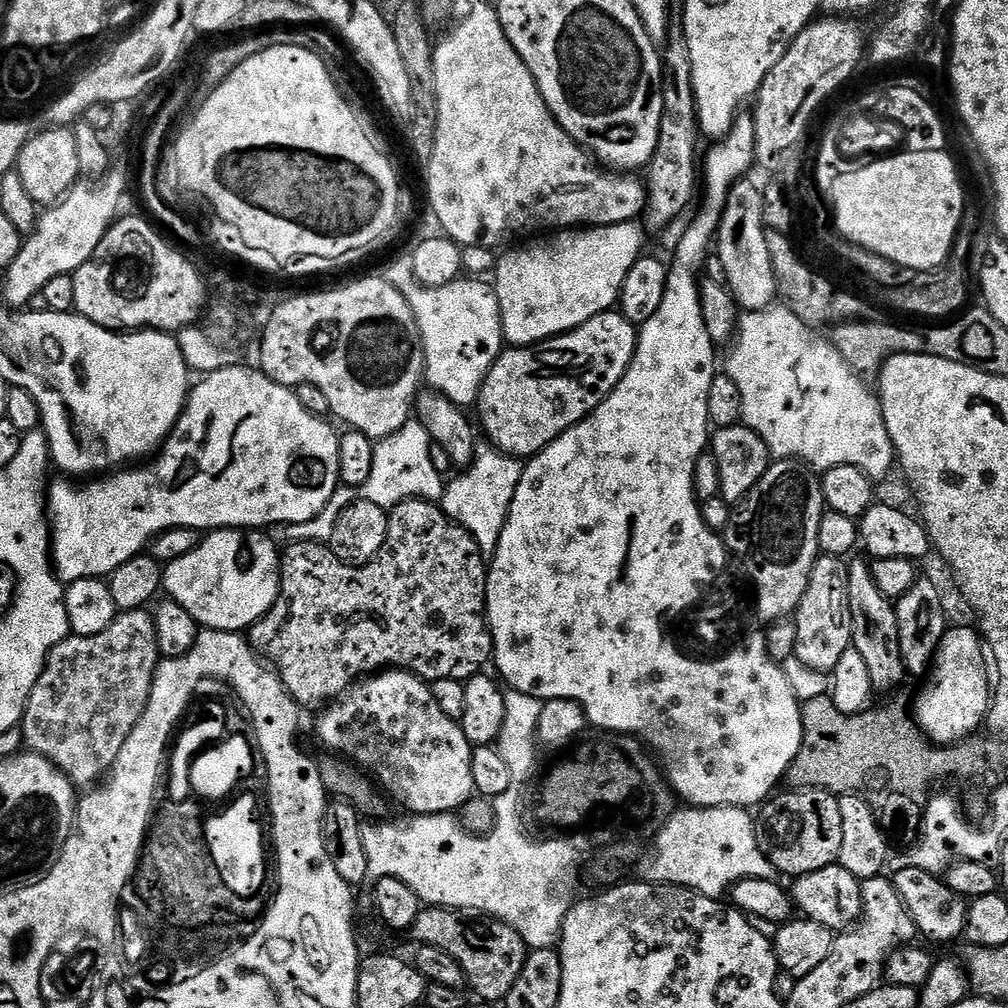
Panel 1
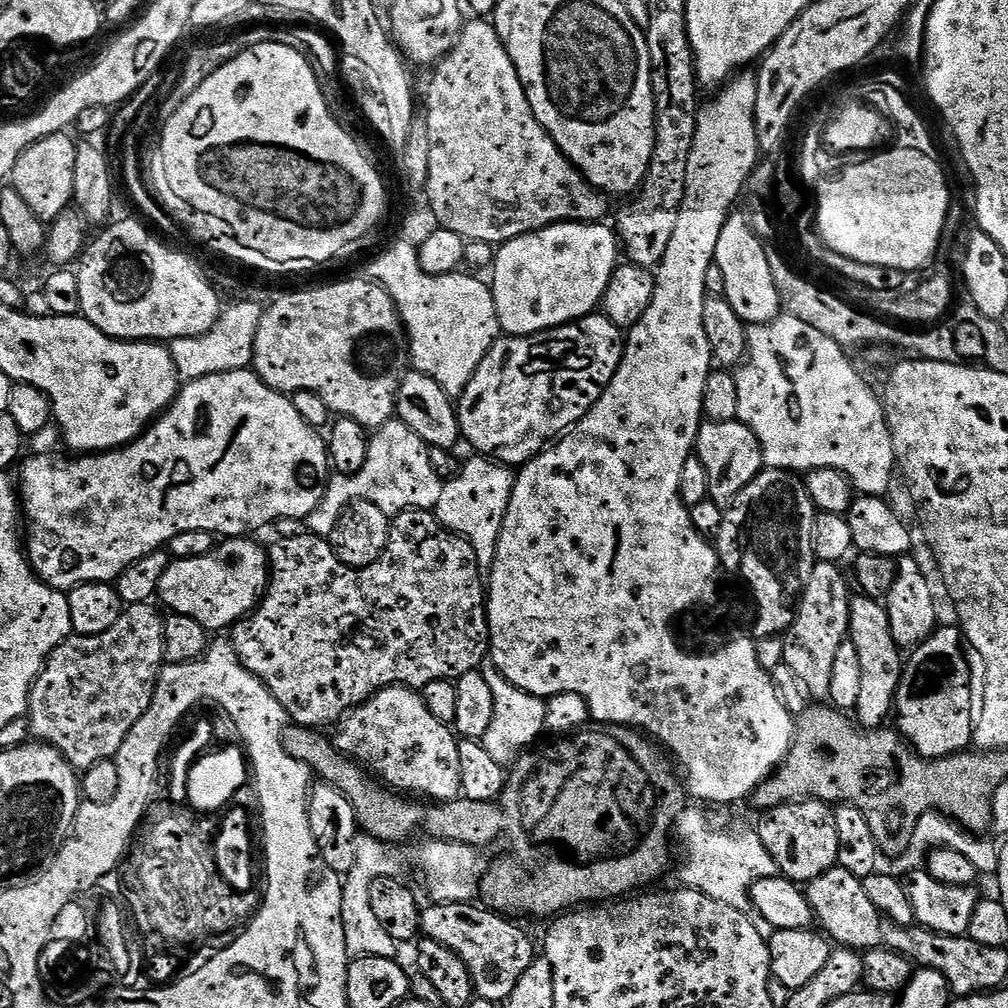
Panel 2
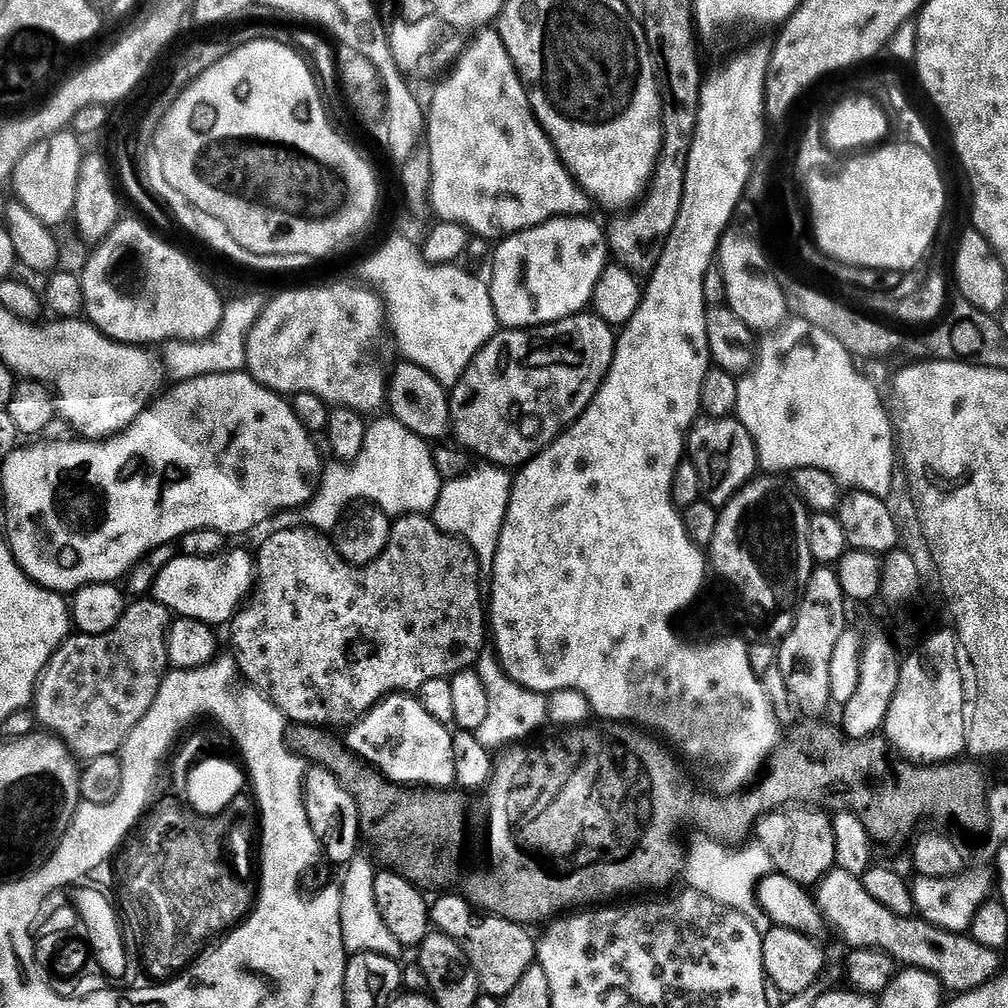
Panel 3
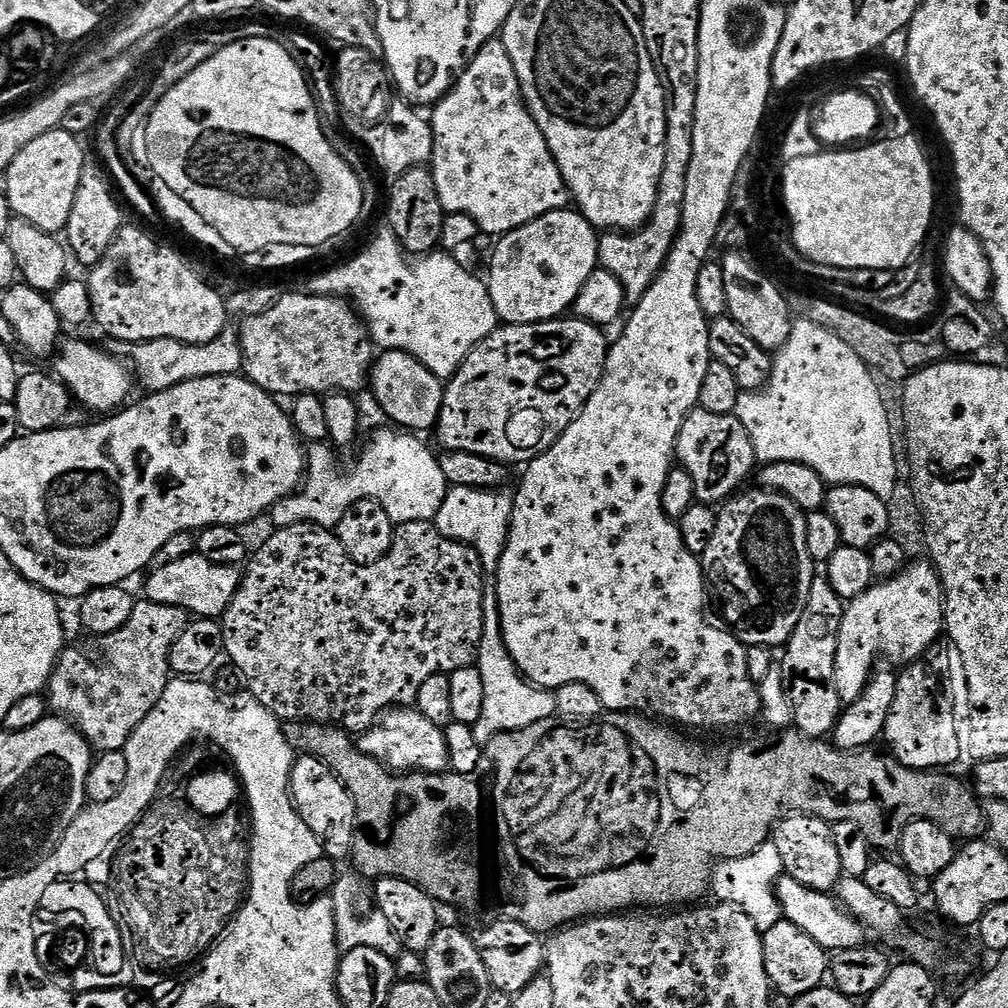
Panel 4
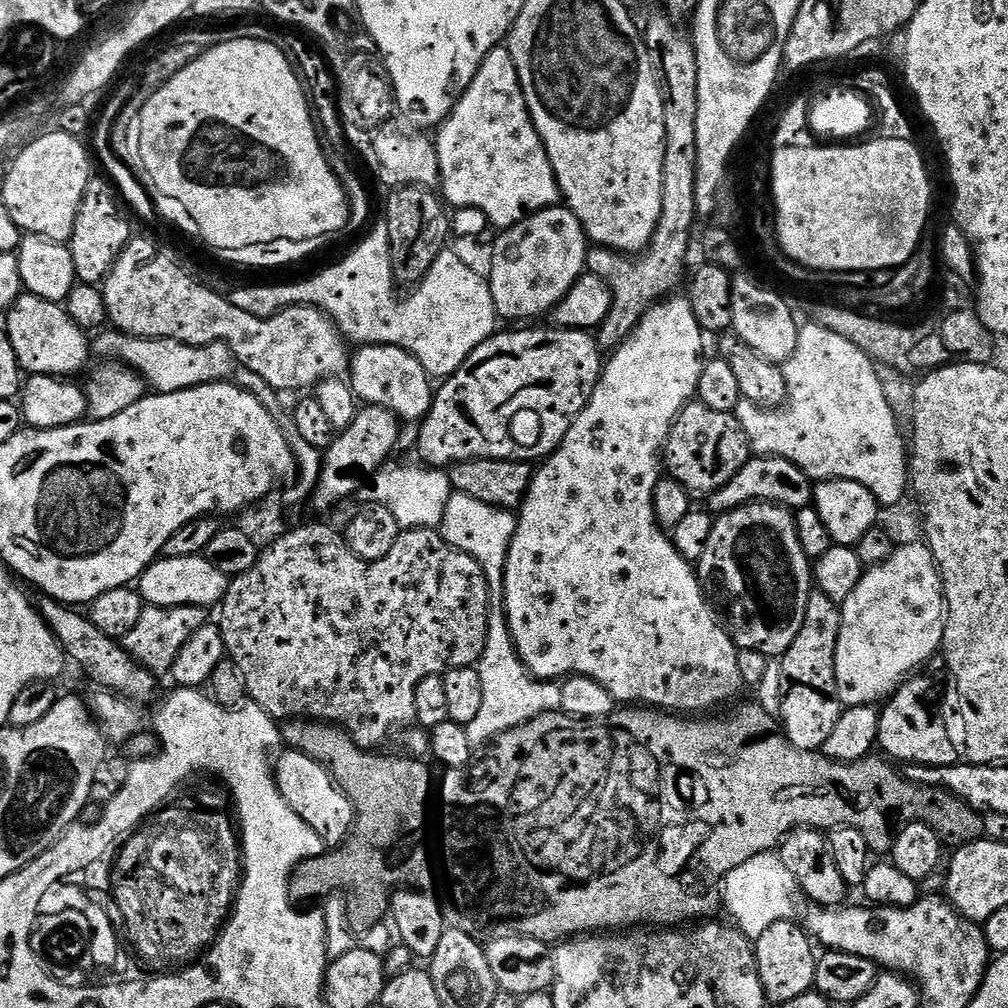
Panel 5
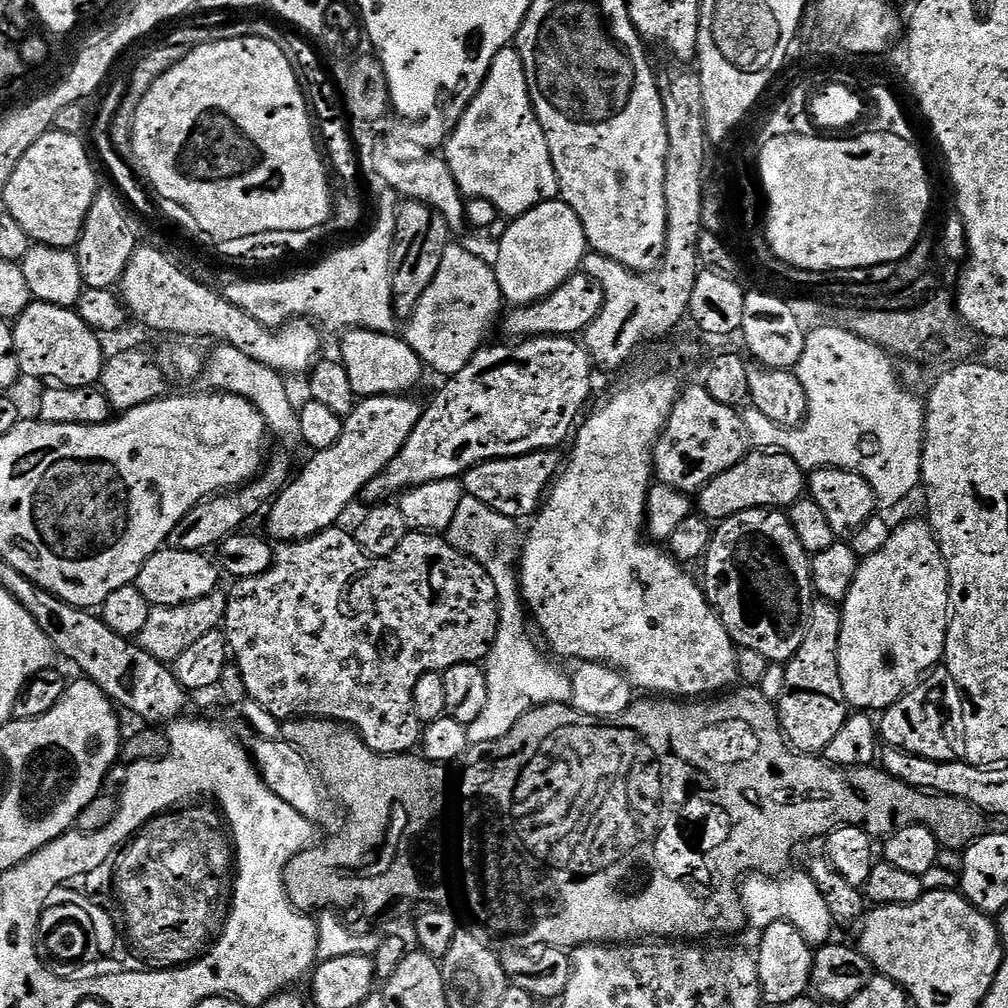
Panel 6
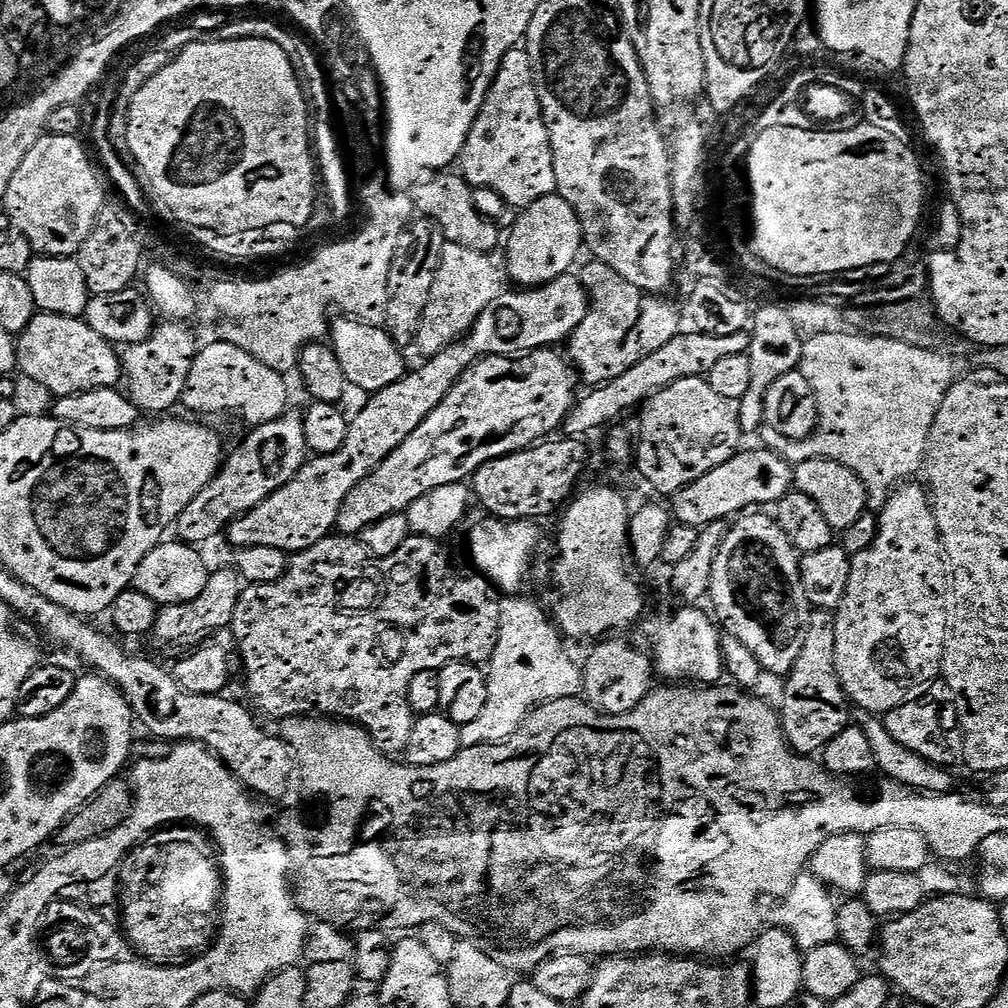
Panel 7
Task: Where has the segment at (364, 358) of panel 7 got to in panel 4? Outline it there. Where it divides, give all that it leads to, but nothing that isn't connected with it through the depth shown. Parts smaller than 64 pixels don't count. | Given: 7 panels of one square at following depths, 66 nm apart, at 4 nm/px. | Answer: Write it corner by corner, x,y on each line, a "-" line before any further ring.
384,350
375,357
370,373
370,392
376,395
376,400
380,403
380,408
393,420
395,427
400,430
407,430
413,434
431,433
440,421
440,411
444,401
445,385
422,362
418,362
410,354
405,352
394,352

